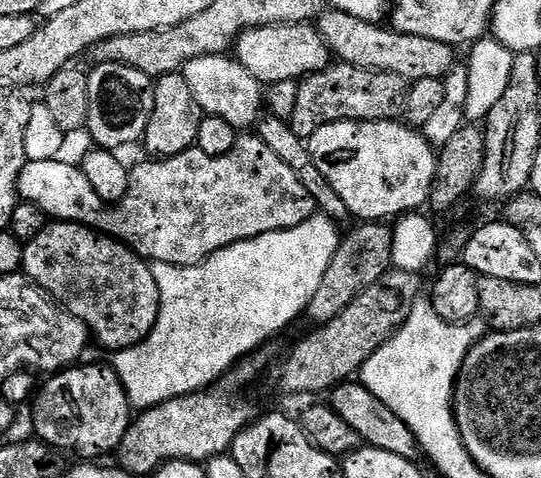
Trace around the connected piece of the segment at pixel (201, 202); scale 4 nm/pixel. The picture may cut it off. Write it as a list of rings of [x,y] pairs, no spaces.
[[[252,132],[241,133],[234,148],[222,156],[206,156],[206,152],[193,148],[178,156],[133,165],[130,188],[126,188],[126,196],[115,204],[104,202],[102,196],[90,188],[90,180],[86,180],[79,165],[72,163],[71,166],[64,161],[55,158],[25,162],[18,176],[17,195],[30,205],[39,206],[49,219],[77,222],[79,226],[89,226],[91,230],[123,242],[149,263],[193,266],[230,244],[270,232],[289,230],[318,214],[314,196],[306,192],[302,180],[298,180],[292,169],[275,152],[270,152],[270,148],[266,148],[266,144],[262,144],[262,140]]]

